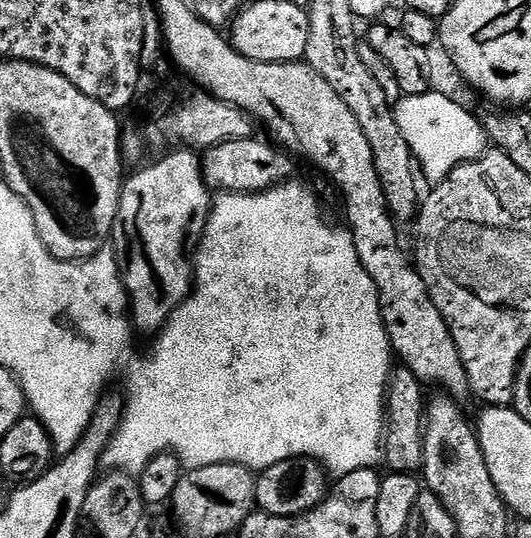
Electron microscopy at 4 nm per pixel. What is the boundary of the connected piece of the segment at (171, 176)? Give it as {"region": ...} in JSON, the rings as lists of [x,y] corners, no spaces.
{"region":[[[179,148],[176,154],[167,154],[160,162],[155,162],[152,166],[147,166],[144,170],[139,170],[135,175],[128,177],[123,184],[123,191],[119,197],[119,211],[115,217],[115,229],[113,231],[113,246],[115,242],[115,258],[119,261],[119,270],[123,273],[123,286],[127,289],[127,294],[131,297],[131,306],[129,302],[129,317],[136,331],[158,335],[163,329],[163,325],[171,318],[178,306],[181,305],[193,289],[193,255],[199,245],[199,240],[203,236],[203,229],[207,223],[207,215],[213,205],[212,191],[208,190],[206,182],[203,181],[203,168],[201,158],[198,153],[192,152],[187,148]]]}

